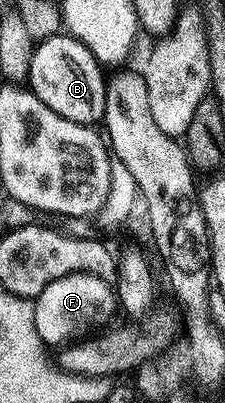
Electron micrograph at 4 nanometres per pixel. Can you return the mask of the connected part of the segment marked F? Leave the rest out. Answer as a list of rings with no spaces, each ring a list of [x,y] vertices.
[[[70,274],[61,280],[53,280],[53,284],[49,284],[34,299],[35,304],[35,328],[37,336],[43,341],[43,345],[47,348],[59,348],[64,344],[70,343],[72,340],[78,339],[91,325],[99,326],[111,313],[117,310],[116,291],[105,280],[101,280],[92,274]]]

